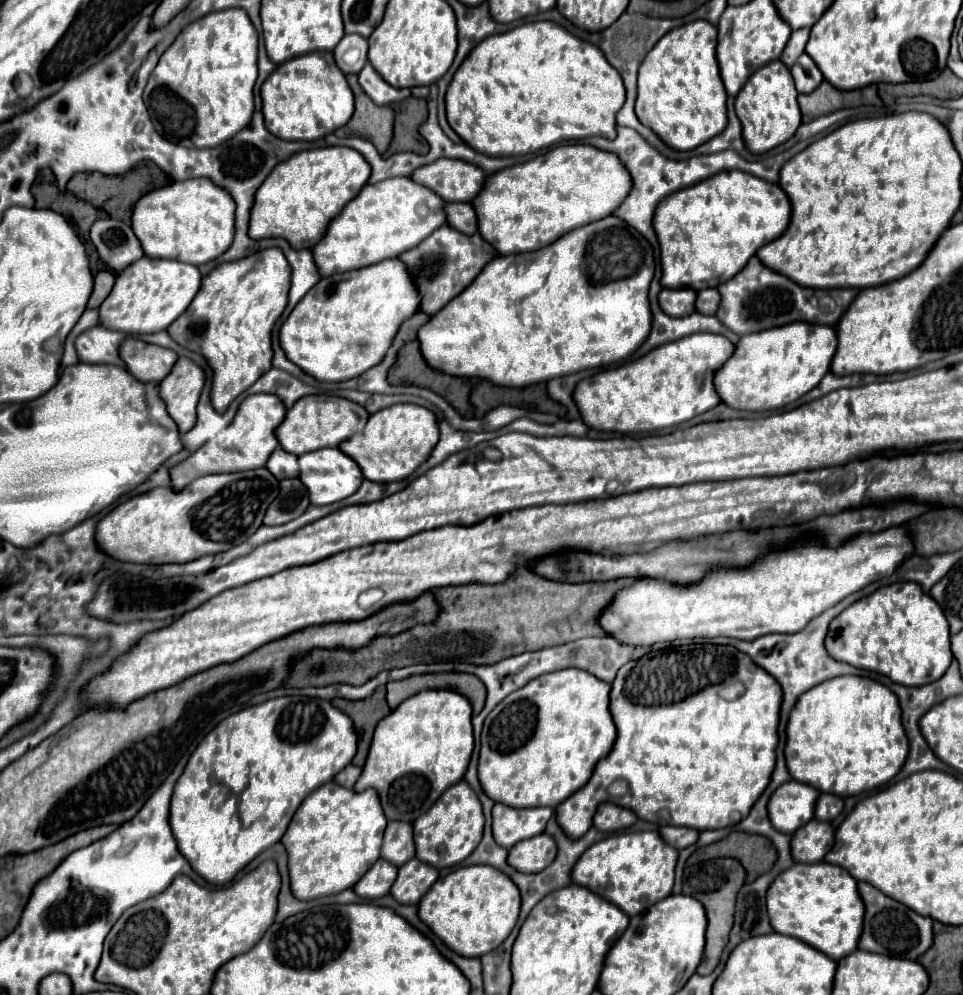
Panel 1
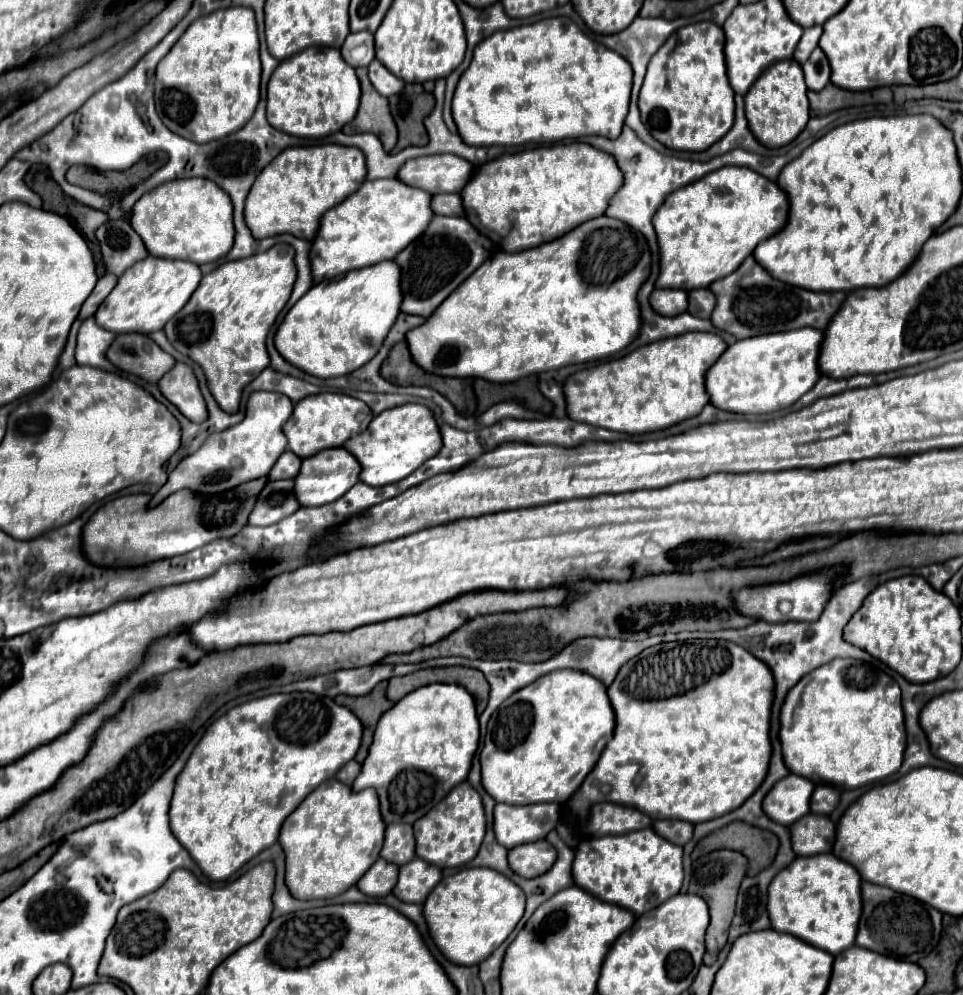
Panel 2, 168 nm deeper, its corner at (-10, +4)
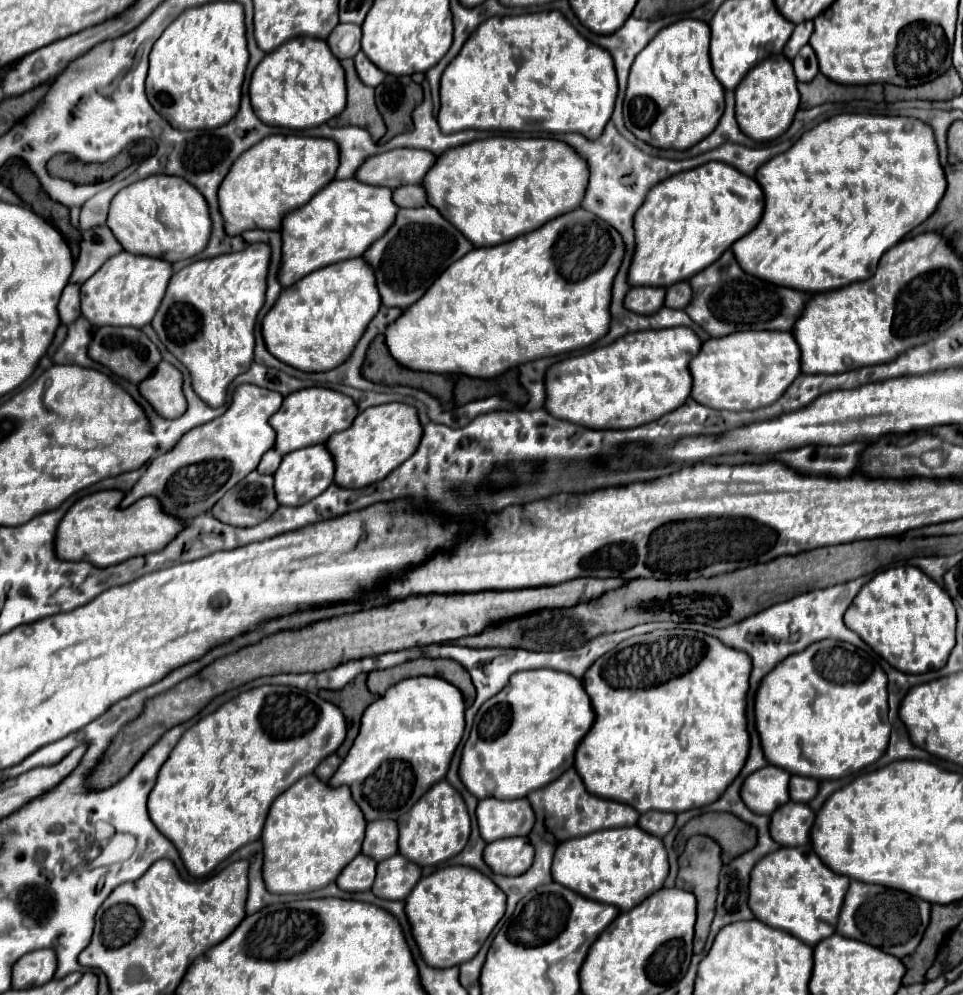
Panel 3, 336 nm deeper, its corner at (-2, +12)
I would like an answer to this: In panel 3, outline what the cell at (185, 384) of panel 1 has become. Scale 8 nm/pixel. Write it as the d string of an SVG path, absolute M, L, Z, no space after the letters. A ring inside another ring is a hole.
M160 361L154 375L140 383L140 393L166 419L174 419L186 413L188 403L182 391L182 371L178 371L168 361Z

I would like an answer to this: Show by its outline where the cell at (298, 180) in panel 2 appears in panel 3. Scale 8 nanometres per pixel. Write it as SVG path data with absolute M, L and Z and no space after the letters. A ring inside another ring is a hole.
M270 135L240 155L218 191L226 233L240 235L248 229L282 229L288 213L306 205L320 189L334 181L340 165L340 147L332 139Z

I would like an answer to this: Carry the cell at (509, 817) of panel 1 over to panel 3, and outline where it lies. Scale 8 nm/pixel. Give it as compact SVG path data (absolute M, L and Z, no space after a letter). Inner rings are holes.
M482 799L478 803L476 817L480 835L486 843L514 835L530 835L536 823L536 815L528 799Z

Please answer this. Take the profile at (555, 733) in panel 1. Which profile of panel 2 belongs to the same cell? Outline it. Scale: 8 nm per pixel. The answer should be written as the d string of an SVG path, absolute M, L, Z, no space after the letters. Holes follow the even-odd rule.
M554 671L554 673L548 673L548 675L544 675L544 677L540 677L540 679L536 679L534 683L530 683L530 685L526 685L524 689L520 689L520 691L524 691L524 695L528 695L528 697L532 697L532 699L528 699L530 701L530 705L532 705L532 725L530 725L530 731L528 731L528 735L526 735L526 739L520 743L520 745L516 745L516 747L512 747L512 749L502 749L502 747L498 747L496 743L494 743L494 735L496 735L496 711L492 713L492 717L490 717L490 721L488 721L488 729L486 729L486 737L484 737L484 747L482 747L482 751L480 751L480 765L482 765L482 787L486 789L486 793L496 801L496 803L506 803L506 805L528 805L528 803L566 803L572 795L574 795L574 791L582 785L582 781L584 781L584 777L592 771L592 767L596 765L596 761L598 761L598 757L600 757L600 753L602 753L602 749L604 749L604 745L612 739L612 733L614 733L614 713L612 713L612 707L610 707L610 701L608 701L608 695L606 695L606 687L602 687L602 683L598 683L596 679L590 679L590 675L582 675L580 671Z

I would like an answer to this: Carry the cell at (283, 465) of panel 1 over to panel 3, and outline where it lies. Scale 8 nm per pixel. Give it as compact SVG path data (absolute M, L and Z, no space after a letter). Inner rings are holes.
M276 449L266 451L260 465L258 465L258 473L270 473L270 475L276 473L276 467L280 465L280 461L282 461L282 455Z

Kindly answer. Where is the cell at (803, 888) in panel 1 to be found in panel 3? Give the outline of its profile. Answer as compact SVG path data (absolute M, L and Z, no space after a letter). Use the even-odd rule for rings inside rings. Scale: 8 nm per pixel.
M812 845L780 847L778 851L760 859L750 875L750 909L762 923L788 931L802 943L814 947L822 939L834 935L834 923L838 923L838 911L846 897L850 879L834 873L820 861Z

